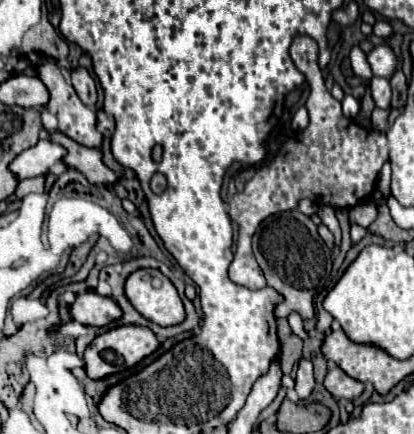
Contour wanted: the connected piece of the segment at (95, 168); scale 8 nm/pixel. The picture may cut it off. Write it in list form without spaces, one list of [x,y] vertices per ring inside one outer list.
[[[51,130],[49,140],[61,144],[67,150],[67,154],[63,156],[65,166],[79,170],[91,184],[113,184],[117,180],[115,172],[101,162],[99,148],[87,148],[83,144],[75,144],[75,140],[71,140],[59,130]]]

